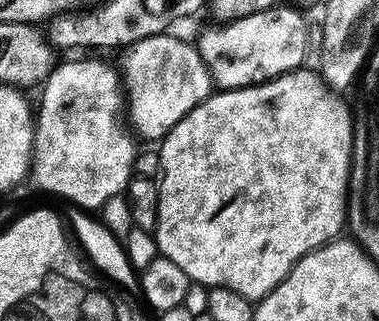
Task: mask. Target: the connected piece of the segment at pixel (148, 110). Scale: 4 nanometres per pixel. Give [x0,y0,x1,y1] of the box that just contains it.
[123,32,215,138]

